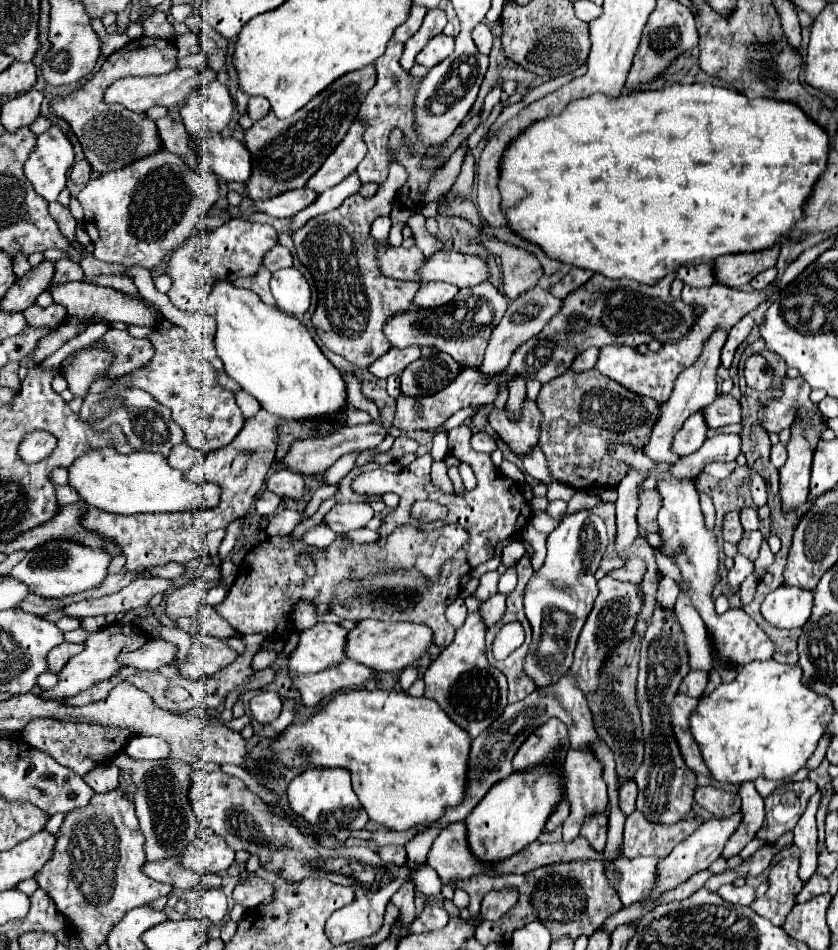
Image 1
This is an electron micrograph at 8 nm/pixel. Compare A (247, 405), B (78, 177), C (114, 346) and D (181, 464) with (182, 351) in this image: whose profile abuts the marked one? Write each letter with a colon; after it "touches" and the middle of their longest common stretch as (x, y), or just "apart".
A: touches (239, 407)
B: apart
C: touches (145, 361)
D: touches (194, 447)

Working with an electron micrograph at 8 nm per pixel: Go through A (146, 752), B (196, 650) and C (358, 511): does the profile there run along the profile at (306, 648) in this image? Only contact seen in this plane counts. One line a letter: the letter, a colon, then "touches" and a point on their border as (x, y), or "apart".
A: apart
B: apart
C: apart

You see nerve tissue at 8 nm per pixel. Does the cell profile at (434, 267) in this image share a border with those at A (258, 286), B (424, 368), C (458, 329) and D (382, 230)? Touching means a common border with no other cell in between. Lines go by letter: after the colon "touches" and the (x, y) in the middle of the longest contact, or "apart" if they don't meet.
A: apart
B: apart
C: touches (474, 285)
D: apart

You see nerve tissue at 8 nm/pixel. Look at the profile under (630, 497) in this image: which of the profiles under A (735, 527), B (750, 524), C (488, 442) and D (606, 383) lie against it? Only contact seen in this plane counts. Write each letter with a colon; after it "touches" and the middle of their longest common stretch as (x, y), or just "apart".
A: apart
B: apart
C: apart
D: touches (622, 478)

